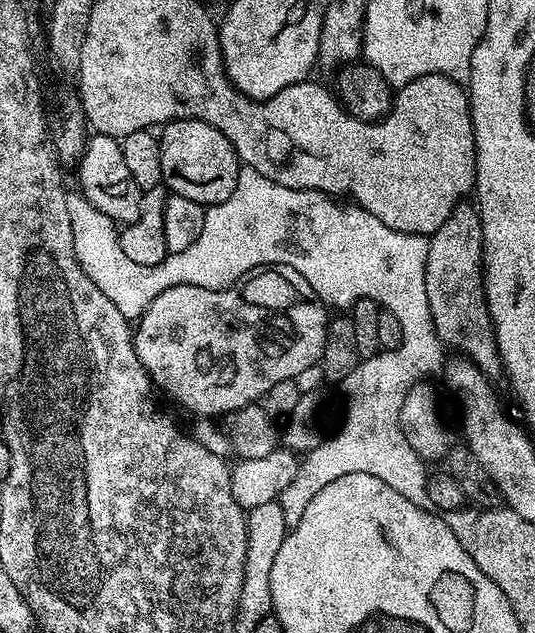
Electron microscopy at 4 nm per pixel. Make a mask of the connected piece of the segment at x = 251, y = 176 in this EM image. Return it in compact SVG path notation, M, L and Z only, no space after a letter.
M242 167L238 170L236 187L232 191L232 195L228 195L228 199L224 199L220 203L216 203L207 208L206 214L204 215L204 228L200 231L200 239L196 239L196 243L192 243L192 247L188 247L188 251L167 253L166 258L160 263L156 263L152 267L144 267L140 263L134 262L133 259L128 259L128 255L124 255L124 251L120 251L118 233L115 232L115 230L110 230L110 228L112 228L111 222L103 213L96 211L96 207L92 207L86 197L82 196L81 192L70 191L67 192L66 197L68 218L72 227L72 243L74 244L75 258L79 261L80 267L95 283L96 287L105 293L108 299L116 305L120 314L126 318L140 318L146 308L149 307L149 304L152 303L162 291L166 291L170 287L191 285L192 287L208 289L226 289L263 267L277 267L280 265L287 265L296 271L300 271L300 275L304 275L304 279L308 279L308 287L312 287L315 298L327 307L333 307L333 305L352 307L359 299L367 297L376 302L389 316L391 313L391 315L394 316L395 323L402 328L402 342L399 343L398 349L388 350L389 348L387 348L385 351L379 351L374 357L359 360L357 367L352 371L352 375L348 375L348 379L344 382L344 389L346 389L346 418L343 419L338 433L332 434L331 437L329 434L329 436L320 443L320 447L316 447L311 453L305 454L304 460L299 464L296 479L292 479L292 483L288 483L288 487L284 487L284 491L278 496L277 501L284 511L284 523L286 524L287 530L294 529L296 523L300 523L300 515L304 515L304 507L308 507L308 503L312 503L312 495L316 495L316 491L324 491L324 487L328 487L328 483L332 483L332 479L340 479L340 475L356 475L359 473L360 475L376 475L376 479L384 479L384 483L388 483L388 487L392 487L392 491L400 491L400 495L404 495L404 499L408 499L408 503L416 503L416 507L420 507L421 509L430 509L428 491L426 490L426 478L428 476L427 462L423 461L417 451L411 447L406 438L405 431L402 430L402 408L404 407L404 399L408 395L410 388L430 379L433 373L441 374L444 369L444 356L442 357L444 343L436 335L436 327L432 323L432 311L428 307L428 295L424 291L424 267L428 259L428 240L426 237L421 237L415 233L396 231L392 227L384 227L384 223L380 223L380 219L376 219L376 215L368 215L368 211L364 211L359 205L339 203L335 198L315 189L289 189L283 185L272 183L272 179L264 179L264 175L260 175L254 169Z

